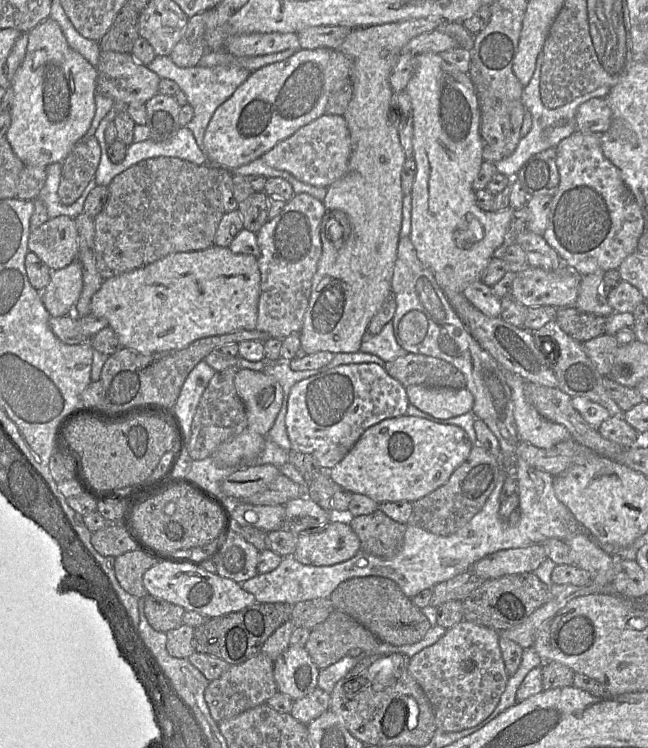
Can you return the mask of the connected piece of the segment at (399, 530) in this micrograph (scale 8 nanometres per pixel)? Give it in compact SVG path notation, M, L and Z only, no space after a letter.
M380 509L369 515L349 517L348 524L359 538L360 551L381 558L398 553L407 525L392 520Z

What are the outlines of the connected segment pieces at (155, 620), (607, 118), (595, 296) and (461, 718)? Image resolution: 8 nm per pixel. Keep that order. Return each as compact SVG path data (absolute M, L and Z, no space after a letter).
M146 594L144 610L149 624L158 632L166 633L183 624L185 609L164 599Z
M591 98L581 104L576 113L577 131L603 134L611 124L612 112L604 98Z
M596 271L582 276L574 307L584 312L607 317L614 313L614 310L607 302L602 287L604 273L605 271Z
M463 619L436 643L409 658L409 673L431 703L438 729L457 732L475 727L497 707L509 679L499 635L494 629Z

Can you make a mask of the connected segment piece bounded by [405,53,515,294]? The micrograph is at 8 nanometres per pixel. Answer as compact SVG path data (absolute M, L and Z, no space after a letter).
M420 53L414 57L413 75L407 84L405 92L409 95L413 112L413 159L416 163L416 175L413 182L411 197L411 231L410 239L414 245L417 256L421 263L430 269L435 280L444 294L446 292L463 293L464 289L471 283L481 280L482 274L489 261L493 257L494 251L503 243L510 239L510 224L515 209L507 207L501 211L484 211L476 203L475 191L472 183L477 177L480 167L484 162L483 147L485 142L480 135L480 106L475 87L467 73L463 73L454 66L445 62L437 53Z

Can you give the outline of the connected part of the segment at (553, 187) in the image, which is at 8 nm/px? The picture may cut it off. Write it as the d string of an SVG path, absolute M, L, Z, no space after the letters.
M556 147L531 156L519 169L518 179L529 197L554 194L558 190L560 176L556 164Z

